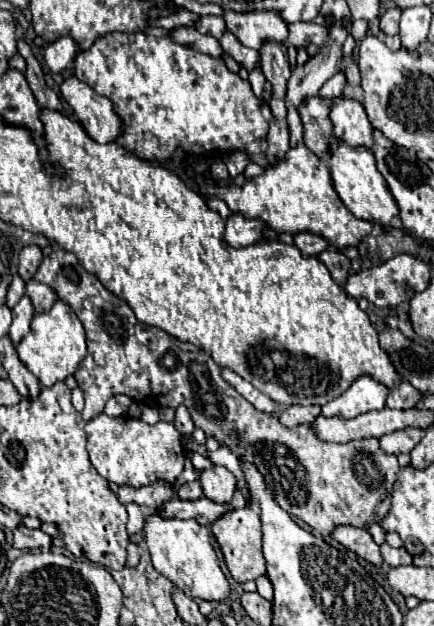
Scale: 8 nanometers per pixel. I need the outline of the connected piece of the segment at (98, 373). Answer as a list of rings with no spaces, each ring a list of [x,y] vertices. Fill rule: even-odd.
[[[60,247],[42,259],[34,273],[34,281],[50,285],[58,299],[74,309],[86,329],[88,359],[84,359],[74,373],[86,399],[82,409],[84,421],[98,417],[106,401],[118,393],[128,395],[138,403],[164,397],[166,407],[186,405],[196,427],[206,435],[216,437],[236,455],[242,453],[242,457],[258,465],[278,505],[322,535],[332,533],[336,525],[364,529],[388,513],[388,493],[400,465],[396,455],[386,455],[380,449],[378,439],[328,443],[316,435],[314,425],[310,423],[288,429],[276,415],[270,417],[256,411],[224,381],[220,367],[210,355],[192,343],[178,341],[158,327],[140,323],[128,303],[108,293],[72,253]],[[238,431],[244,431],[242,441],[234,439],[234,433]]]

